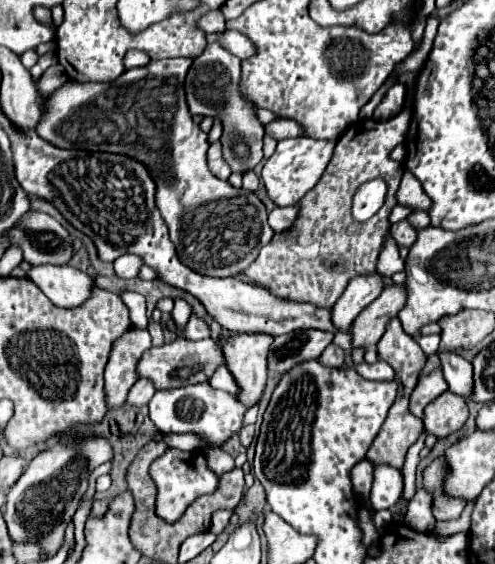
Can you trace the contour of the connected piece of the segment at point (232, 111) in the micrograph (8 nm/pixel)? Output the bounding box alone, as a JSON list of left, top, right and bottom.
[186,43,264,173]

